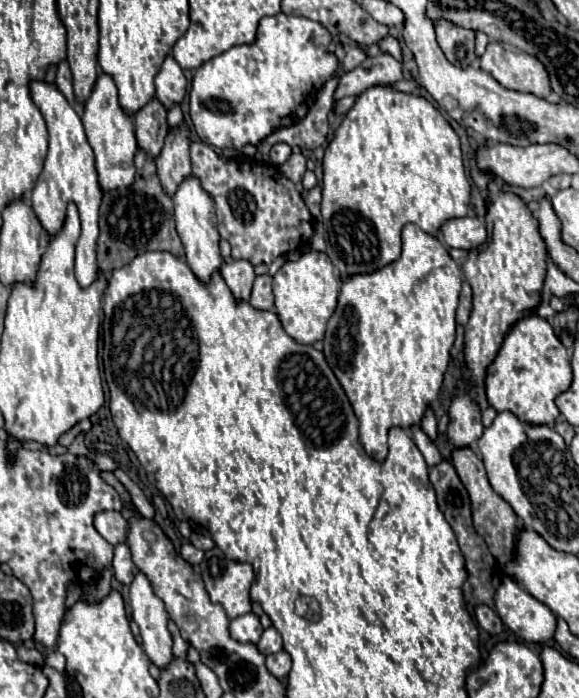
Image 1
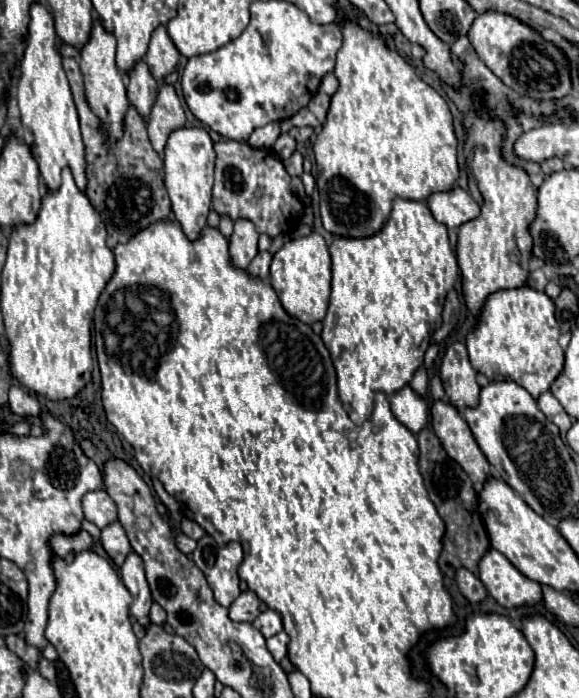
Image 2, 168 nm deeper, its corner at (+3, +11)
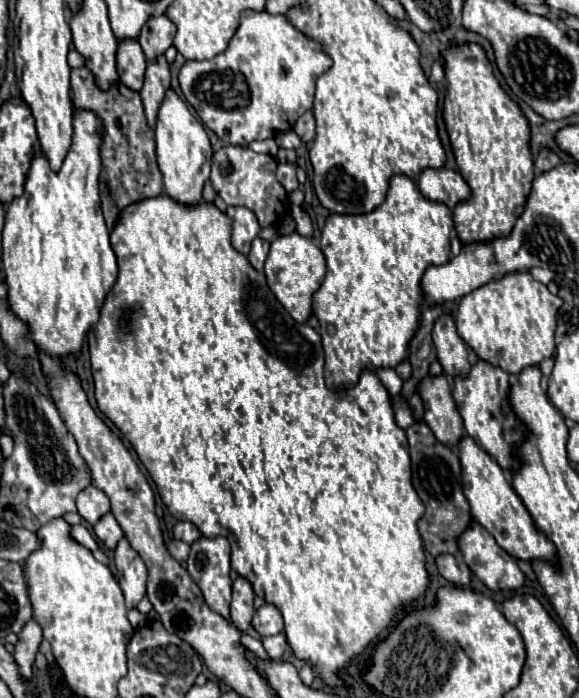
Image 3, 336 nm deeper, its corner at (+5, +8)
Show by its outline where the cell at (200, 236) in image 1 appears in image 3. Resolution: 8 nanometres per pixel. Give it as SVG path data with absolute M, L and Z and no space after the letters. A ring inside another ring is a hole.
M173 91L167 93L159 109L157 127L155 127L155 143L157 143L157 163L163 173L165 195L169 195L173 201L181 205L201 203L203 185L211 173L213 149L203 125L189 113L187 105Z

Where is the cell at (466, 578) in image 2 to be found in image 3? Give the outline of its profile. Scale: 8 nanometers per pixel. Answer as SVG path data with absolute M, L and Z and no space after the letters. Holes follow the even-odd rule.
M455 555L437 557L437 569L449 583L453 583L457 587L469 587L469 583L471 583L469 567Z

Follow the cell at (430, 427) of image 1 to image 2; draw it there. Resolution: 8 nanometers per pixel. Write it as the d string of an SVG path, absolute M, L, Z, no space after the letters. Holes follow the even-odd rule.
M417 368L417 372L415 372L415 376L411 378L411 382L409 382L409 386L419 394L419 396L425 396L425 392L427 392L427 372L425 372L425 368Z

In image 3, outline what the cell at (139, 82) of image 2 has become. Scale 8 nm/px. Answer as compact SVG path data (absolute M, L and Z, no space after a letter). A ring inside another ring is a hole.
M135 39L121 41L117 49L117 73L121 83L133 91L141 91L145 69L147 61L141 51L141 45Z

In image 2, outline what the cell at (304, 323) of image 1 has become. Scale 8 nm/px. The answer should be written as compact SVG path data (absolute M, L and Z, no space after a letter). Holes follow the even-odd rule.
M313 232L309 236L285 242L273 256L269 280L283 308L291 316L299 318L305 324L323 320L327 312L327 300L331 294L331 256L323 236Z

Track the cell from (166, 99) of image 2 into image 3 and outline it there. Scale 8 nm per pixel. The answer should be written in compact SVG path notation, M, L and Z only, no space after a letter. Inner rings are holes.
M159 57L153 63L147 63L147 73L145 73L145 85L141 89L141 99L145 105L145 117L147 125L155 129L157 123L157 113L159 107L165 101L165 93L169 91L169 65L165 57Z

